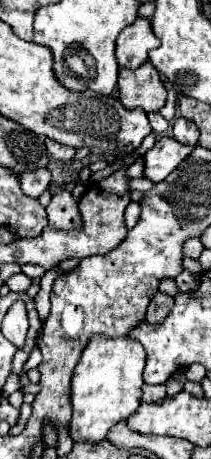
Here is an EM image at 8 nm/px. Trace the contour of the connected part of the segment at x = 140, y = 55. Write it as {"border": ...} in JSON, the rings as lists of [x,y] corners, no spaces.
{"border":[[[137,18],[117,38],[119,68],[139,68],[147,60],[147,52],[159,46],[159,38],[153,34],[149,18]]]}

